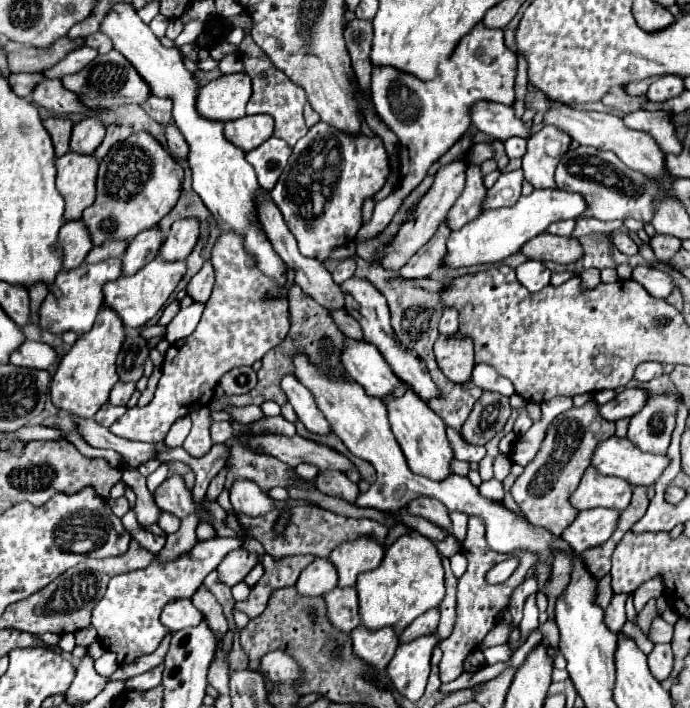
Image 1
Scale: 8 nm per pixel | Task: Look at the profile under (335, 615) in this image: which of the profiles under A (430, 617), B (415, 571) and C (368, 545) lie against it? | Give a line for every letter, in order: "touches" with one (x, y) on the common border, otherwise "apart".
A: apart
B: touches (358, 605)
C: touches (345, 587)

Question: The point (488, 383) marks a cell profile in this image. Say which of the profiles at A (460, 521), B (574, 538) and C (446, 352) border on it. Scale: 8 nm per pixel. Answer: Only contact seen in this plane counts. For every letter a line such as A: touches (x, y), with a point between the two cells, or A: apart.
A: apart
B: apart
C: touches (472, 370)

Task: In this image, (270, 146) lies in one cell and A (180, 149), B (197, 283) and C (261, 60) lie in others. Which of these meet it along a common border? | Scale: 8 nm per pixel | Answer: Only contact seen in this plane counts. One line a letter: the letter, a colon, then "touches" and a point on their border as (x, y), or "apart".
A: apart
B: apart
C: touches (283, 139)

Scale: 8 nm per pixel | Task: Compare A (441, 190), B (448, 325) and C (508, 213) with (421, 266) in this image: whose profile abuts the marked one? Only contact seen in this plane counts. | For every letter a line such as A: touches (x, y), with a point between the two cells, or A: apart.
A: touches (422, 247)
B: apart
C: touches (445, 247)

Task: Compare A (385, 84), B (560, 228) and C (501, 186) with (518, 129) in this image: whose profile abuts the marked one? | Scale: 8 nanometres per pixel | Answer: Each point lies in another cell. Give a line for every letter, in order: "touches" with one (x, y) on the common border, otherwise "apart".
A: touches (486, 100)
B: apart
C: apart

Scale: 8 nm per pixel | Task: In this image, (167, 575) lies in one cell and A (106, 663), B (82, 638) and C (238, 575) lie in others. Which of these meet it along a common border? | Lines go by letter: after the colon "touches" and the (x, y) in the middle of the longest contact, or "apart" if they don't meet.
A: touches (114, 655)
B: touches (95, 630)
C: touches (225, 556)

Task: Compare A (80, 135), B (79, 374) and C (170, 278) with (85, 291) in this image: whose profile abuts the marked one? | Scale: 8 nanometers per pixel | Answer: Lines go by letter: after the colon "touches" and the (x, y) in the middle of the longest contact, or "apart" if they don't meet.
A: apart
B: touches (93, 322)
C: touches (103, 286)

